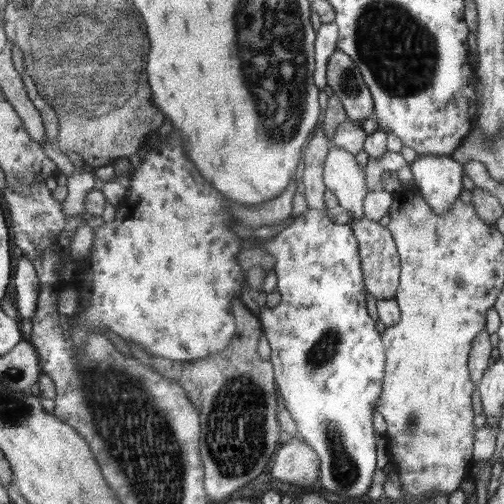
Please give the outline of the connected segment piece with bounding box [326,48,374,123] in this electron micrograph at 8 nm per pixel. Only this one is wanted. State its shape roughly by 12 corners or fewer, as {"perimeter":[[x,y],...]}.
{"perimeter":[[337,48],[326,62],[326,84],[347,119],[374,112],[360,72]]}

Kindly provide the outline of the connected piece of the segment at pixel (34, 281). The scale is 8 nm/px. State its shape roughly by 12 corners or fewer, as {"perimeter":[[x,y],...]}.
{"perimeter":[[25,256],[14,272],[18,316],[31,320],[38,307],[40,278]]}

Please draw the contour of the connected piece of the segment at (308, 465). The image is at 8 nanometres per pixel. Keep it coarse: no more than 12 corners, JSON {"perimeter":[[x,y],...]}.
{"perimeter":[[299,437],[274,450],[271,477],[311,486],[318,456]]}

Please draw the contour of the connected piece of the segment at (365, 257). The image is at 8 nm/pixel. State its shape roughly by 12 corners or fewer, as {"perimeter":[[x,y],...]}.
{"perimeter":[[349,219],[366,292],[393,299],[400,262],[390,232]]}

